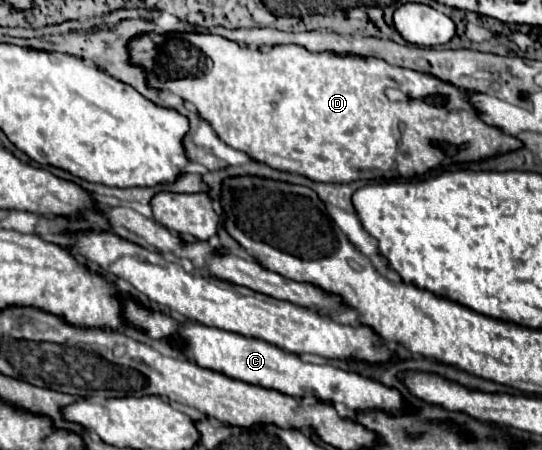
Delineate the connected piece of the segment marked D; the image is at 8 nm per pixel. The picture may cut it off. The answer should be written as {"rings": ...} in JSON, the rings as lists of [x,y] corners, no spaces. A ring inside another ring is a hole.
{"rings":[[[171,33],[155,37],[157,41],[145,35],[129,47],[131,61],[147,69],[148,86],[169,89],[185,101],[191,101],[199,115],[213,125],[221,141],[279,171],[299,173],[323,183],[351,183],[357,179],[385,183],[389,179],[413,179],[441,167],[479,163],[523,147],[517,137],[479,119],[477,109],[469,101],[469,91],[457,89],[427,73],[393,67],[375,57],[335,55],[327,51],[311,53],[299,45],[275,45],[271,51],[251,51],[211,33]],[[387,89],[401,89],[415,101],[393,103],[385,95]]]}

